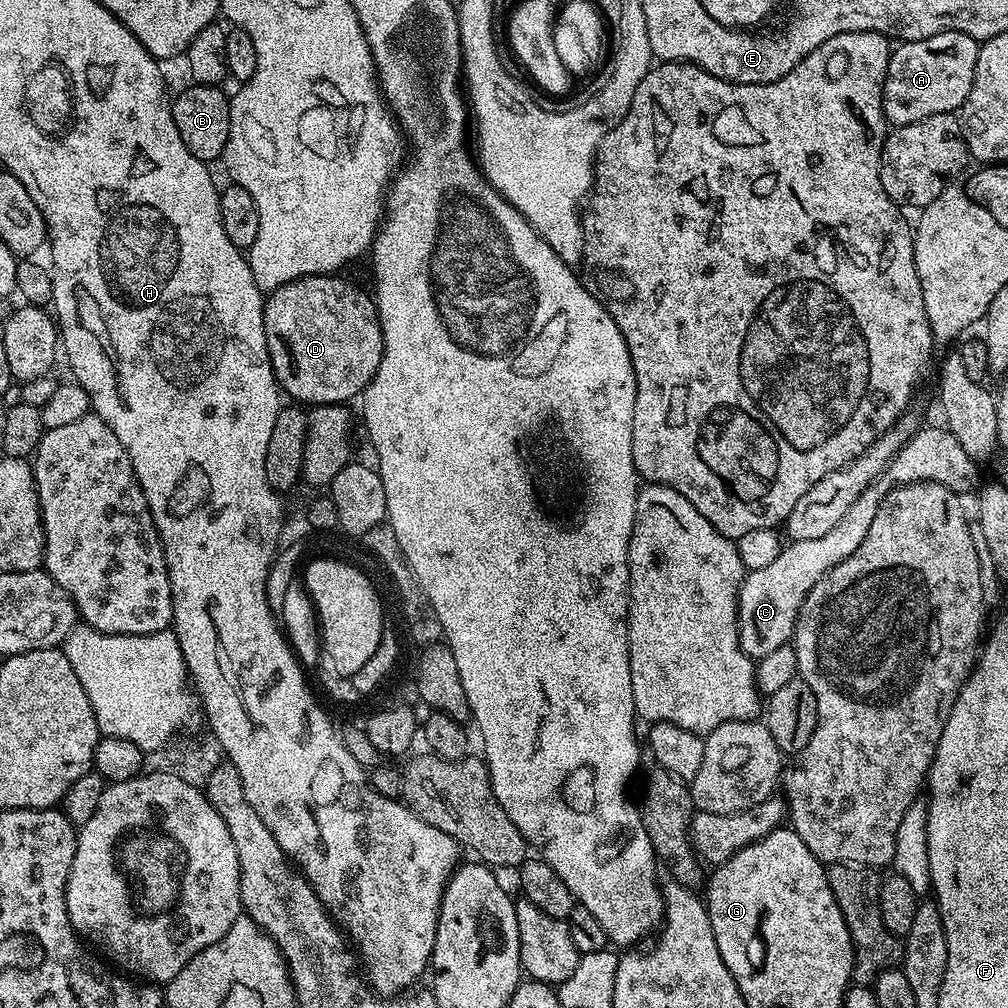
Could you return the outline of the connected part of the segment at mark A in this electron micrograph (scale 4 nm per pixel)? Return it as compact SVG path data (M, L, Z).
M957 32L934 34L934 38L922 38L918 42L900 42L891 49L888 73L884 79L884 118L889 125L899 126L930 118L930 114L955 113L963 109L974 82L980 44L974 38Z

